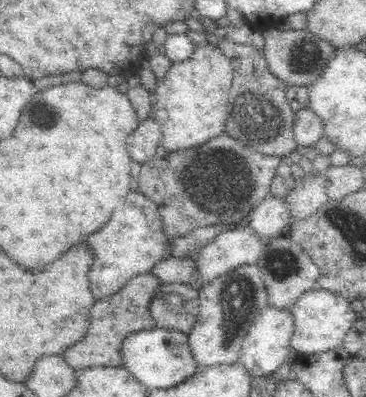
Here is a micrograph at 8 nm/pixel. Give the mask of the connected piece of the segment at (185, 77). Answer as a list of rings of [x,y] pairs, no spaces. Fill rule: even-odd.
[[[213,42],[197,46],[188,61],[173,62],[166,77],[156,85],[154,97],[157,103],[152,113],[162,128],[161,145],[168,152],[204,145],[225,131],[232,80],[233,65]]]

